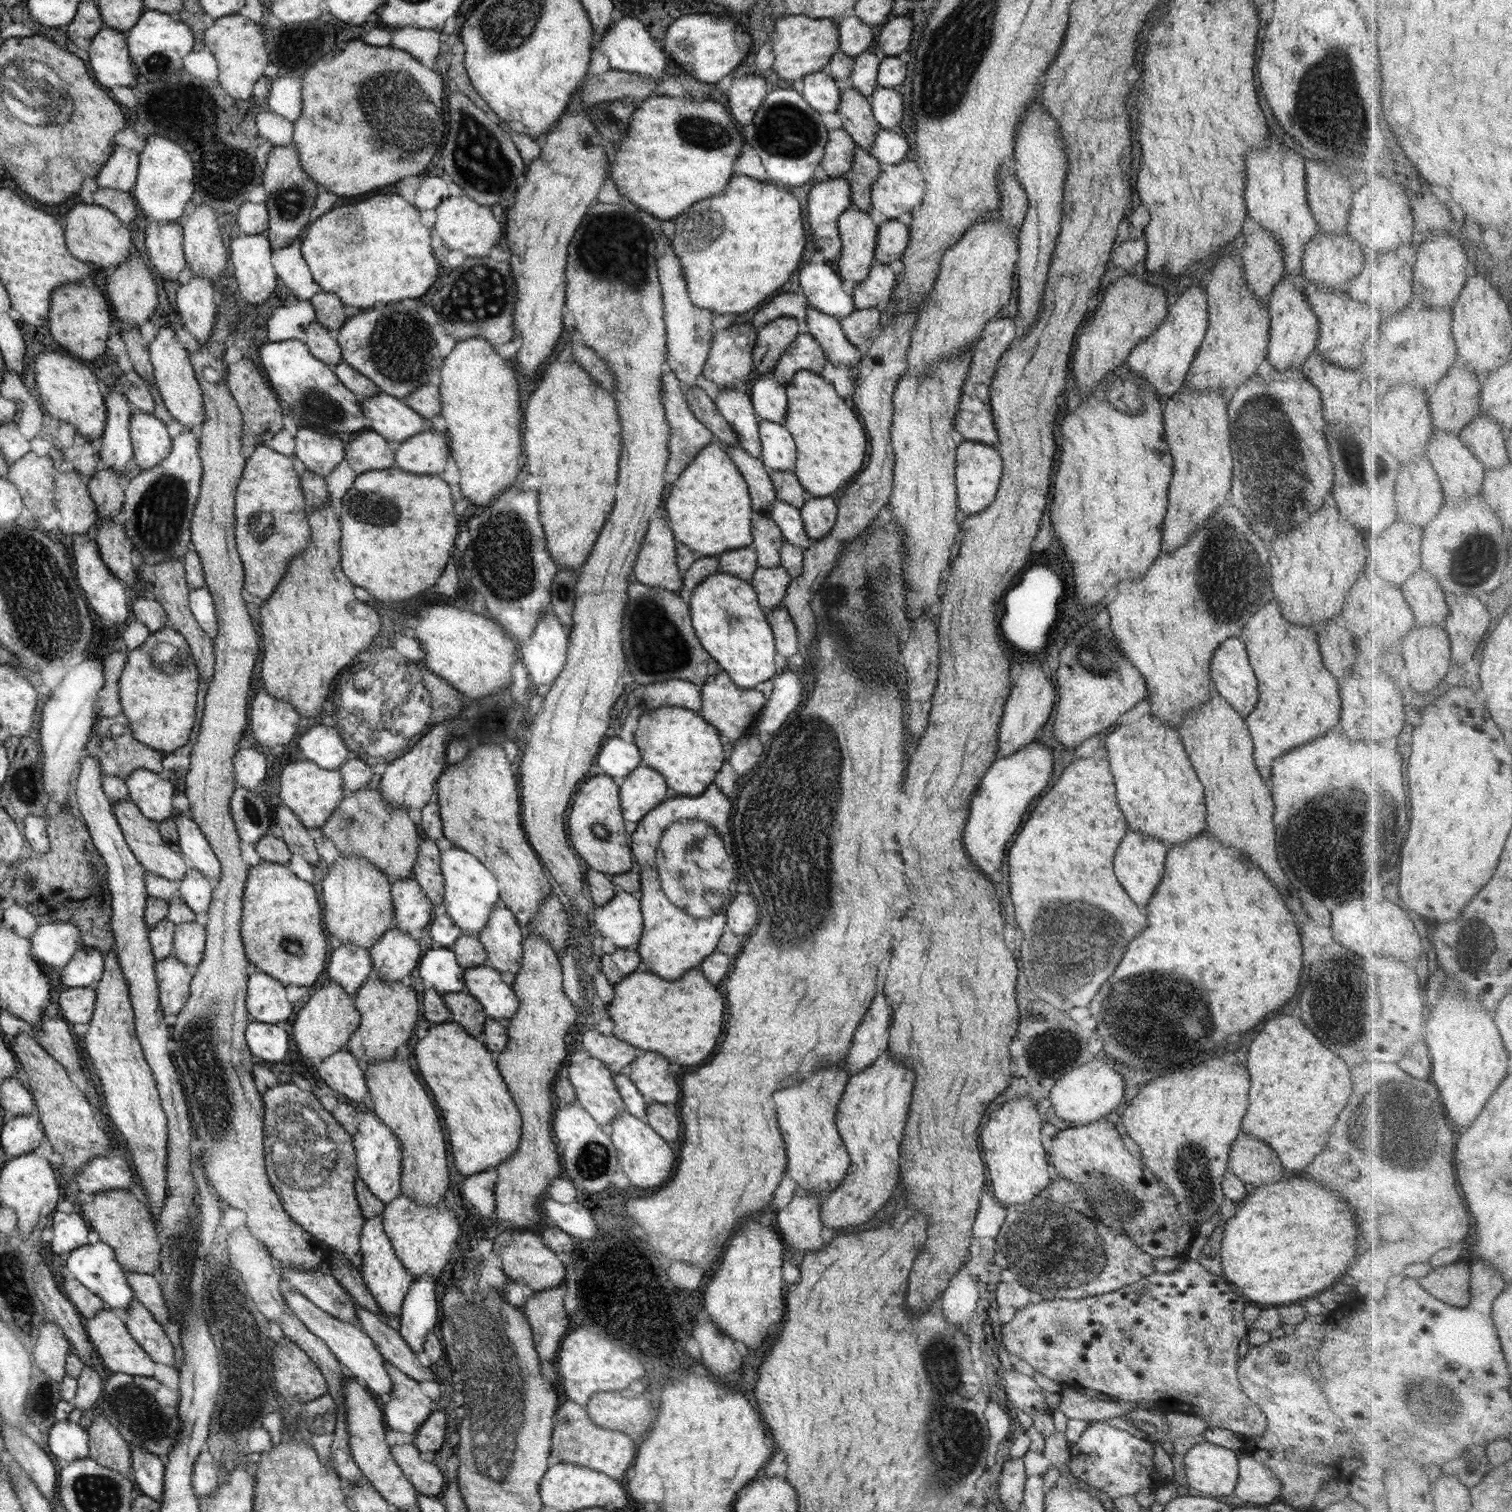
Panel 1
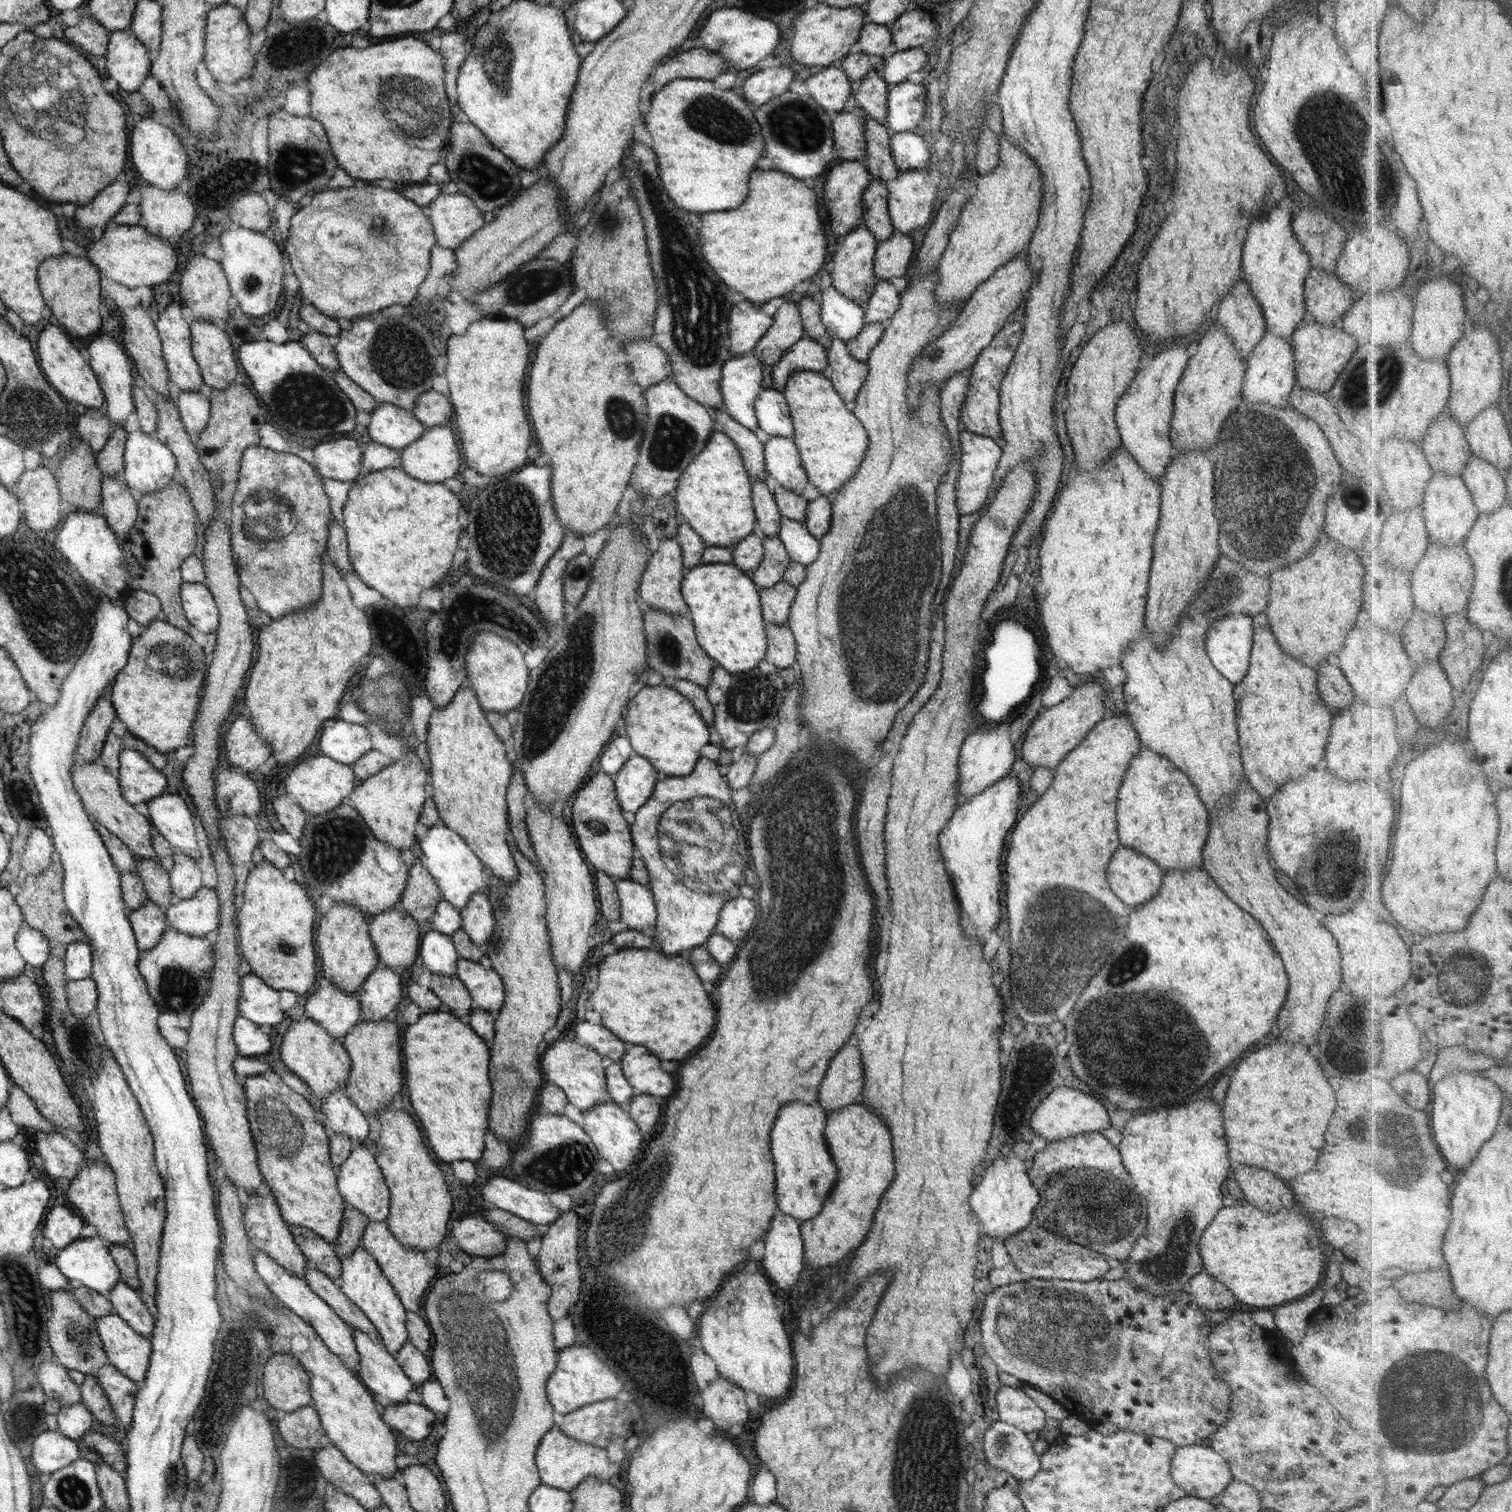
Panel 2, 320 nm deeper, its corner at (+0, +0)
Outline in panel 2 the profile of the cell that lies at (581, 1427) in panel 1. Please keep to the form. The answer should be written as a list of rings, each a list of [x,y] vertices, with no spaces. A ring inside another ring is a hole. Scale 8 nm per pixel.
[[[557,1427],[549,1430],[543,1437],[542,1444],[536,1454],[536,1463],[541,1477],[541,1484],[559,1488],[560,1490],[571,1491],[580,1484],[585,1478],[596,1477],[605,1481],[615,1481],[622,1478],[620,1466],[610,1462],[608,1453],[604,1448],[592,1446],[586,1442],[578,1442],[570,1438]]]

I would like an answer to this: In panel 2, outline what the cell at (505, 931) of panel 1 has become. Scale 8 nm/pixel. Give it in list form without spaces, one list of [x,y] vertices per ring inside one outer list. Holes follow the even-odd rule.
[[[484,892],[474,894],[470,904],[459,911],[463,920],[461,930],[466,931],[474,944],[486,945],[496,924],[488,895]]]

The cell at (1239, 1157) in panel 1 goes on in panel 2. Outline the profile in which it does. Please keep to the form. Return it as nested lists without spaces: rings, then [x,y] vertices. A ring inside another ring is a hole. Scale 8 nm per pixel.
[[[1240,1164],[1232,1171],[1231,1180],[1239,1186],[1248,1204],[1264,1212],[1274,1214],[1296,1204],[1292,1190],[1268,1170]]]

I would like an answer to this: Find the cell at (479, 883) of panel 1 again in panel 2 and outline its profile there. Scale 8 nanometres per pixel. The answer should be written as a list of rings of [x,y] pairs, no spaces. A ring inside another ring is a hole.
[[[438,824],[423,829],[423,835],[417,842],[422,850],[422,864],[436,881],[441,895],[458,910],[470,904],[472,896],[482,892],[482,888],[490,883],[486,864],[473,851],[469,843],[451,827]]]

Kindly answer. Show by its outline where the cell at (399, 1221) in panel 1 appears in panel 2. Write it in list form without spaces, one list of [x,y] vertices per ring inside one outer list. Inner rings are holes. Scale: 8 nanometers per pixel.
[[[369,1222],[364,1228],[361,1238],[361,1247],[374,1255],[376,1262],[383,1268],[384,1275],[391,1281],[399,1295],[400,1302],[408,1311],[418,1312],[422,1308],[422,1296],[426,1294],[434,1274],[438,1272],[436,1264],[426,1260],[423,1250],[412,1250],[406,1243],[402,1243],[391,1233],[387,1222]]]

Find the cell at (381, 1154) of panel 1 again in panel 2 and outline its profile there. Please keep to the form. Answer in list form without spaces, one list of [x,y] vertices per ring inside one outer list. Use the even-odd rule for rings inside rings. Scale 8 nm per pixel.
[[[360,1145],[352,1150],[345,1163],[339,1166],[338,1181],[346,1203],[362,1212],[369,1222],[384,1222],[390,1216],[391,1190],[376,1155],[368,1150],[368,1146]]]

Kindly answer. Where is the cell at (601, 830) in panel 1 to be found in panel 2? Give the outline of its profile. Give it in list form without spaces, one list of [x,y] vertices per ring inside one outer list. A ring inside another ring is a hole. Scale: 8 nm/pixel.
[[[598,771],[584,787],[576,793],[576,800],[572,802],[572,828],[578,837],[577,843],[586,855],[586,860],[597,868],[594,874],[596,892],[600,902],[600,912],[607,920],[618,921],[621,918],[619,896],[615,887],[615,879],[628,879],[634,860],[632,852],[635,849],[631,827],[622,816],[613,778],[605,772]]]

